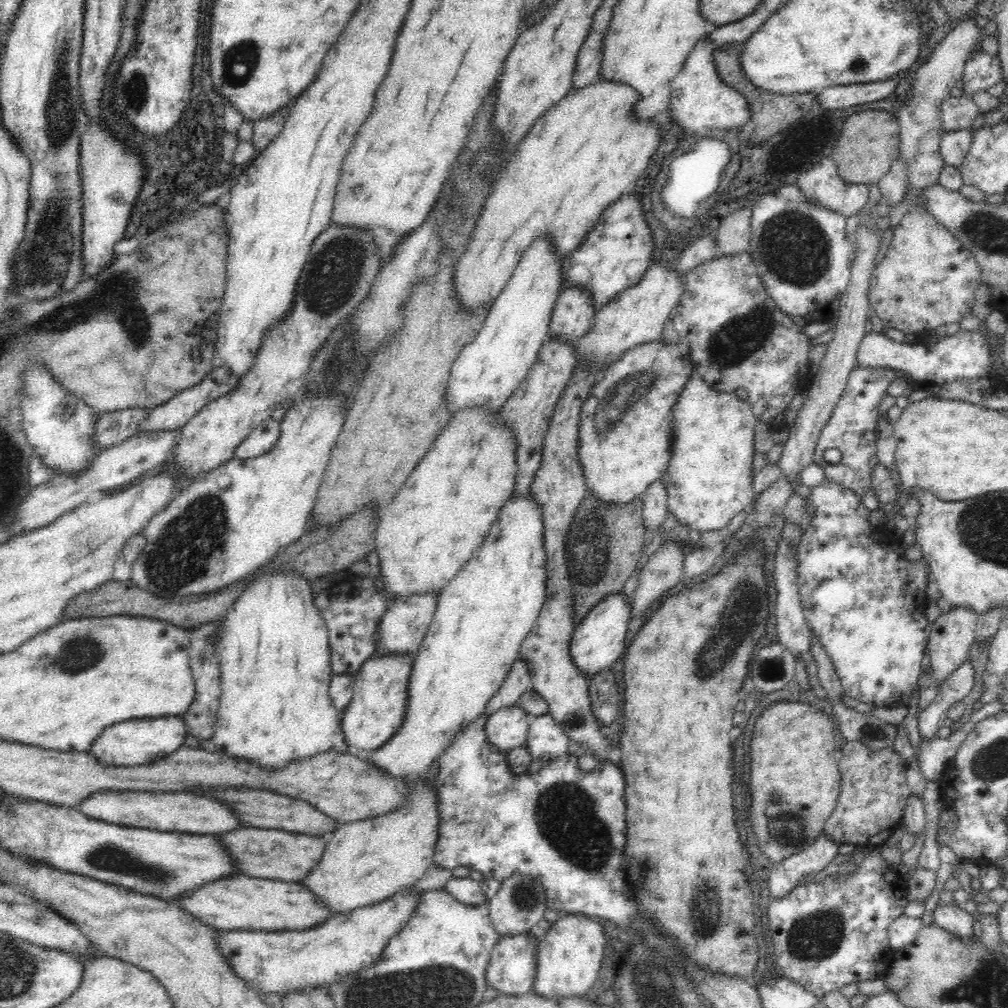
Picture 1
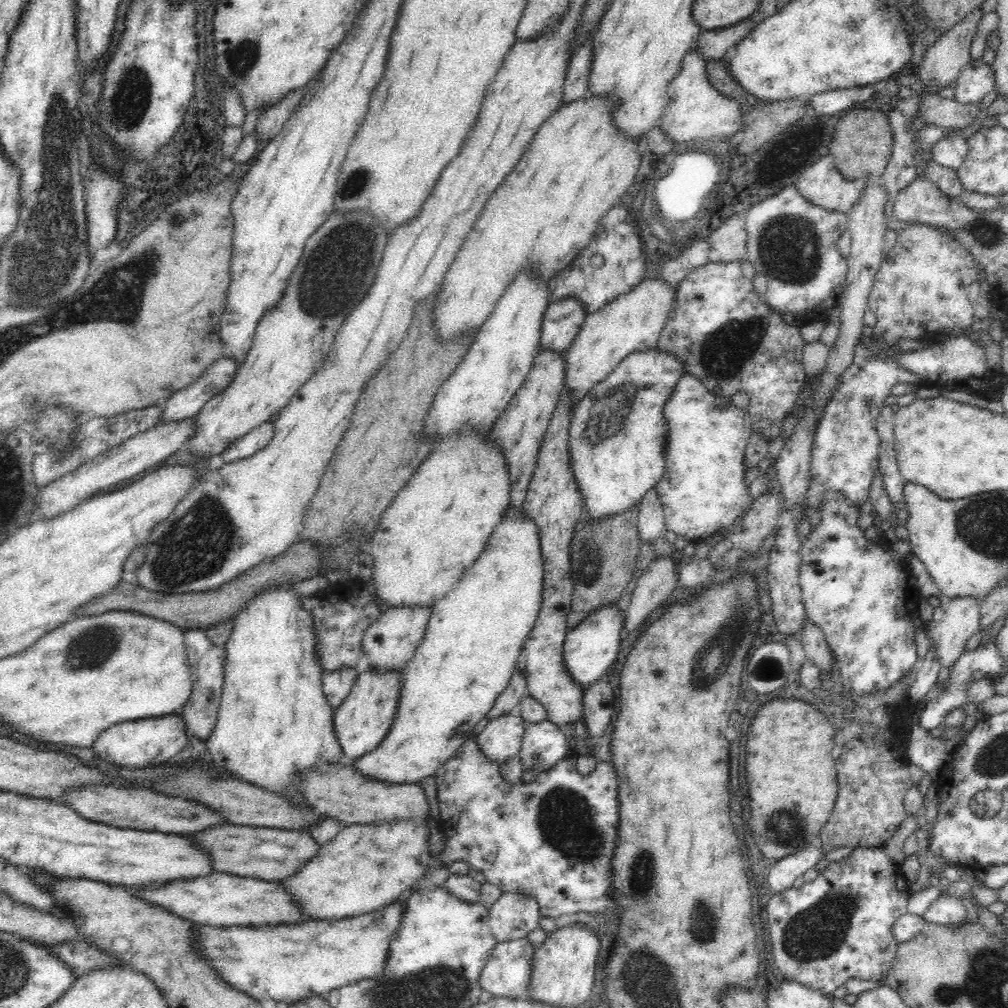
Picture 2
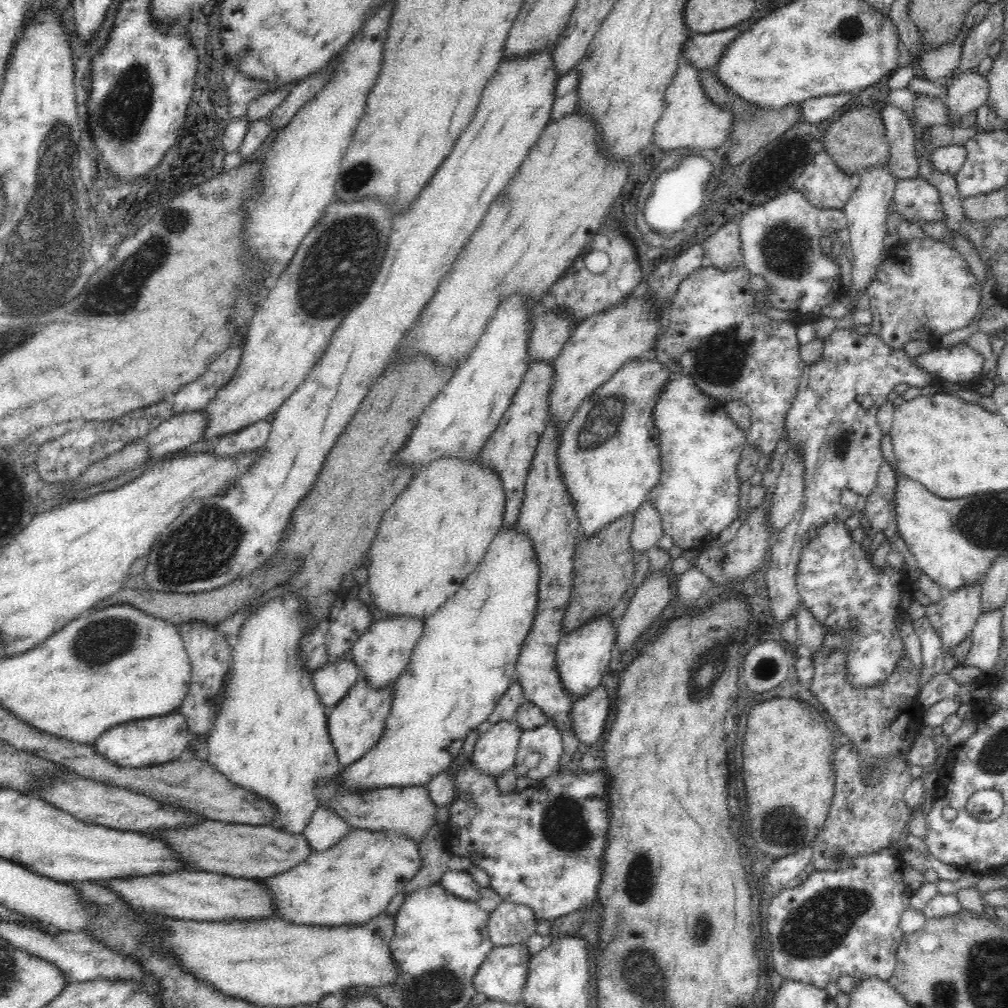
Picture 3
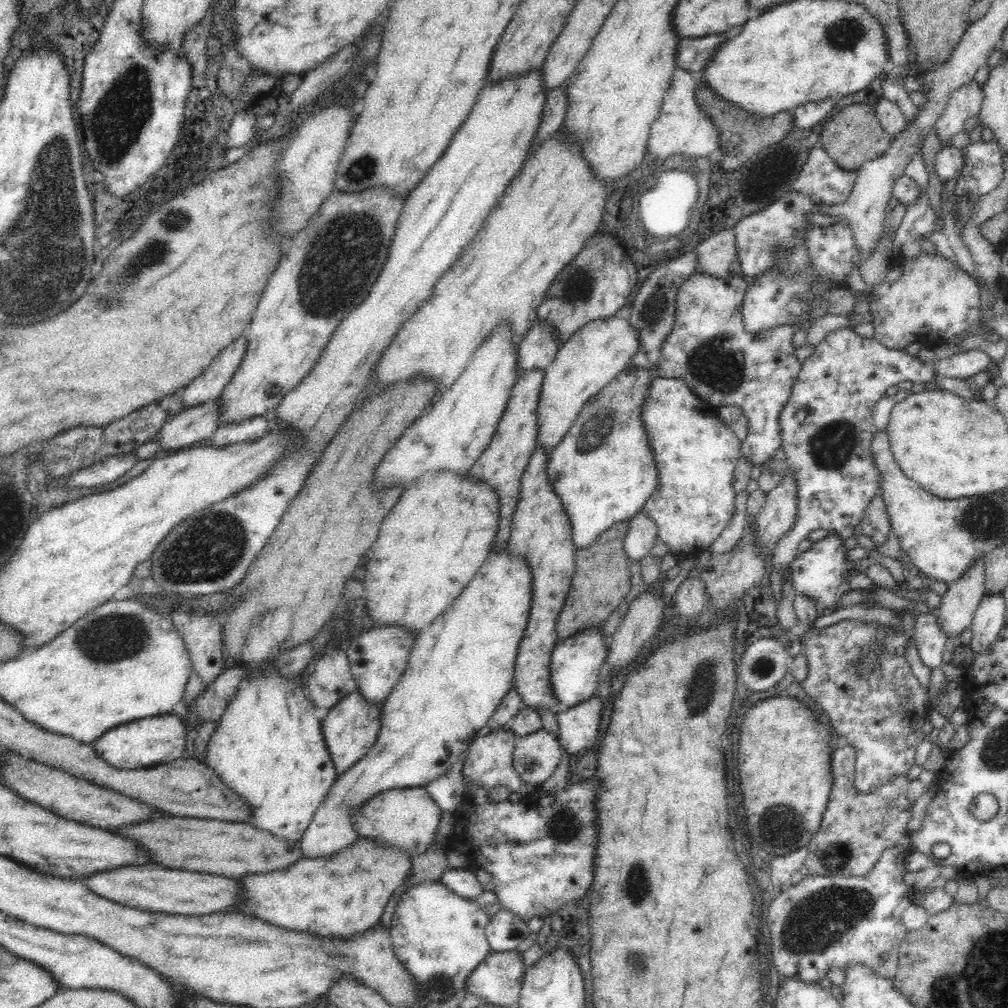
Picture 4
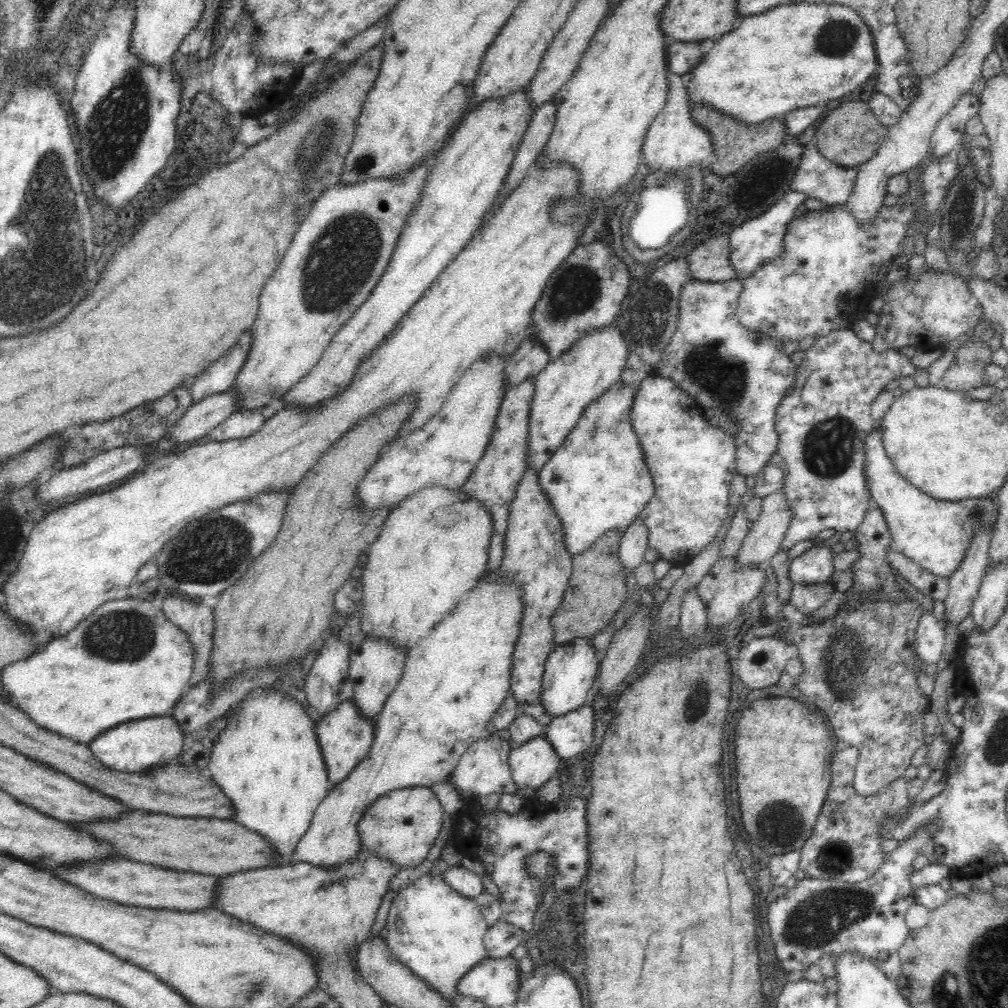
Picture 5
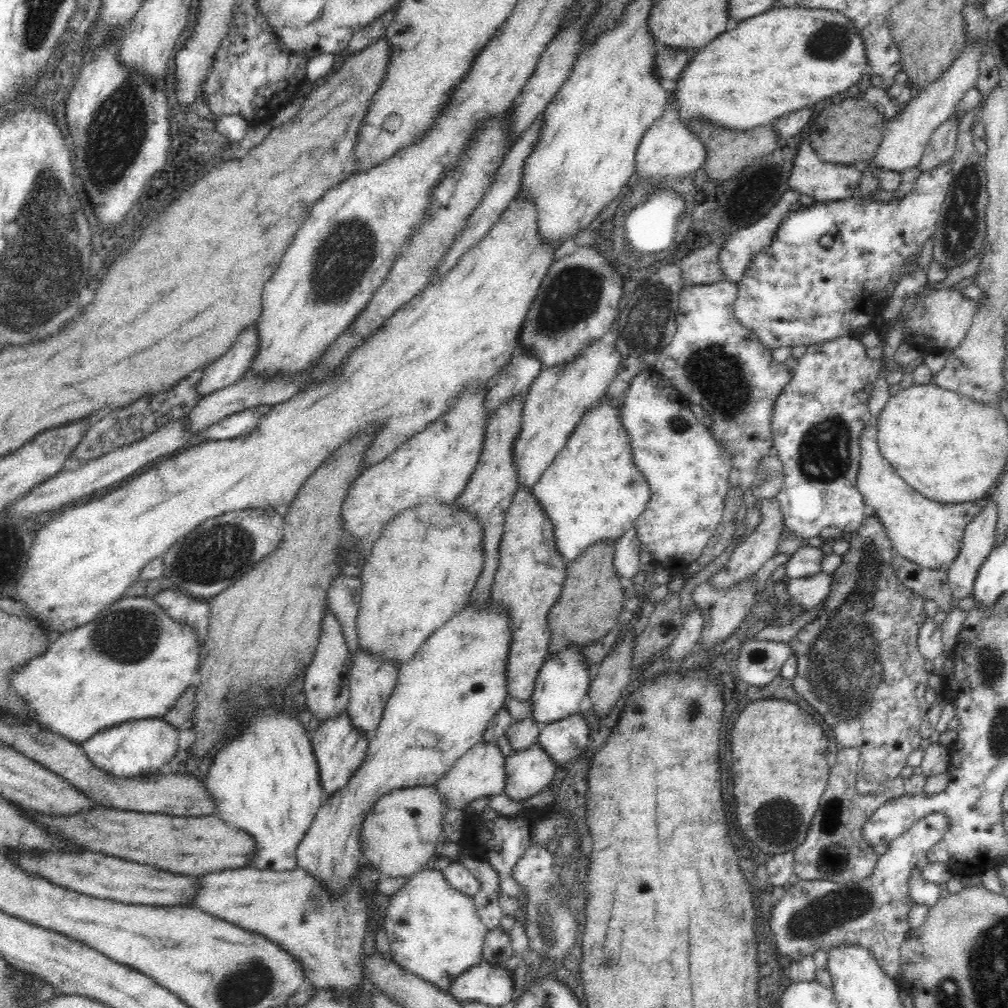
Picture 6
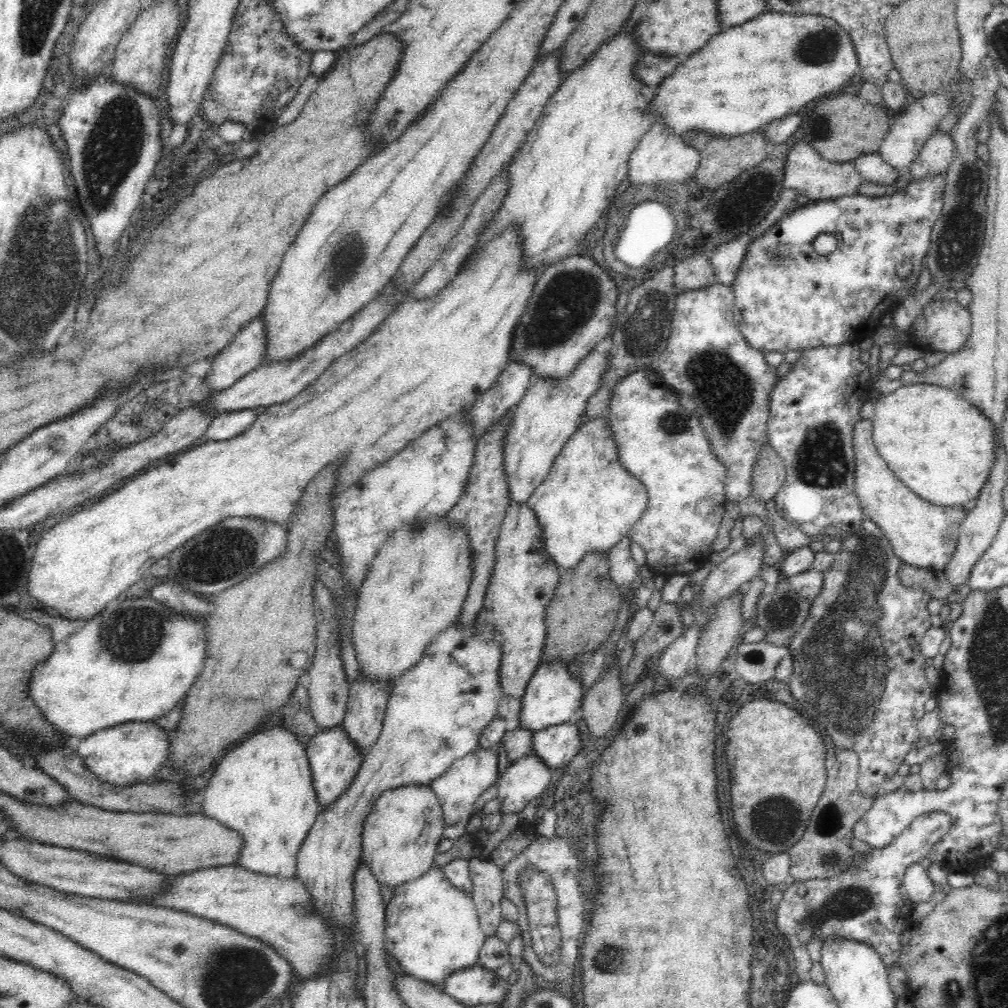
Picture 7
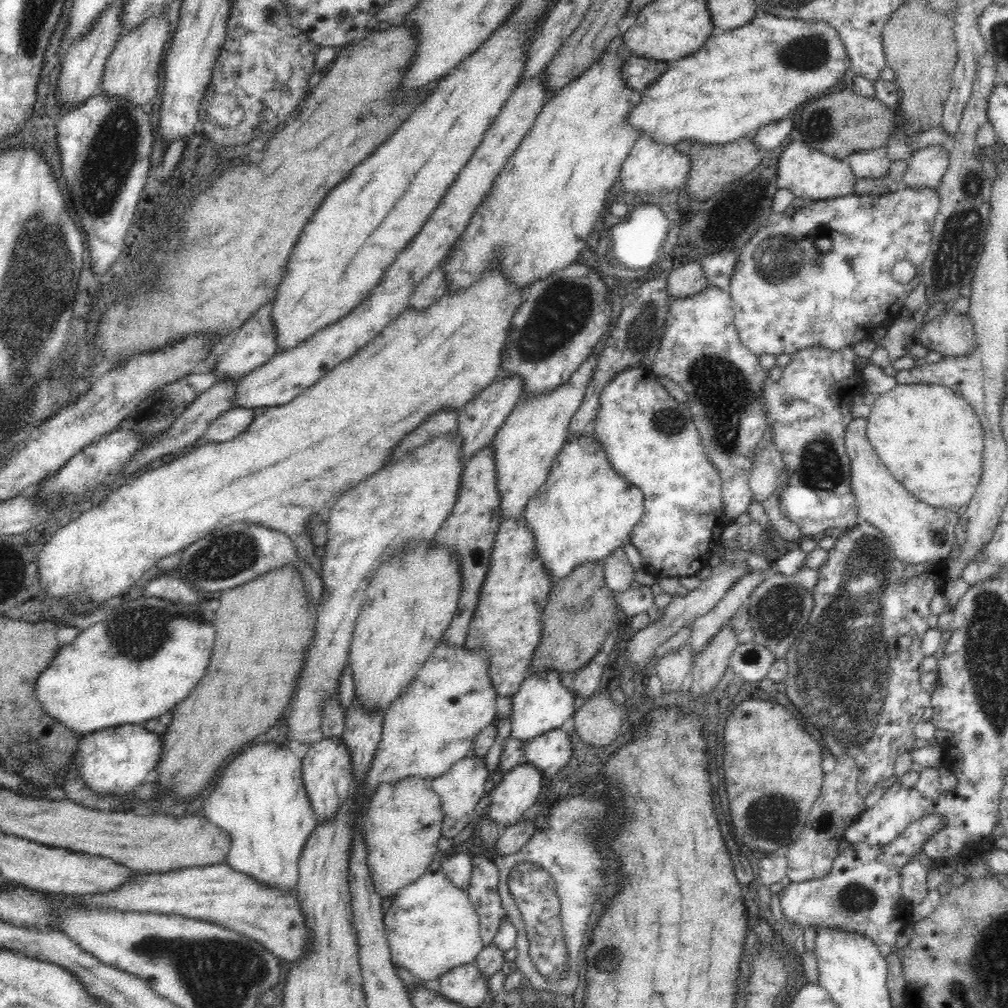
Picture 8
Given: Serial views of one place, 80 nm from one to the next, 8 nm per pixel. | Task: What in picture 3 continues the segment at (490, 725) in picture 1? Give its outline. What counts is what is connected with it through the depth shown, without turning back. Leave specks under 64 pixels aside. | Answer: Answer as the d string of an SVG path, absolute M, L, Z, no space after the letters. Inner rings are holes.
M514 720L492 724L473 746L472 767L497 780L503 772L514 767L520 734L522 729Z

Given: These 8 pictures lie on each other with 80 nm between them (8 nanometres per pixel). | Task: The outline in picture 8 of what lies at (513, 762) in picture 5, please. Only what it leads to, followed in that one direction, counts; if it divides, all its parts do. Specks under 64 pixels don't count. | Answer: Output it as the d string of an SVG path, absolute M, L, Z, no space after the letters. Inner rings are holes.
M522 763L503 774L500 782L491 791L491 803L485 818L494 821L496 827L504 830L523 818L524 812L536 804L544 777L534 765Z

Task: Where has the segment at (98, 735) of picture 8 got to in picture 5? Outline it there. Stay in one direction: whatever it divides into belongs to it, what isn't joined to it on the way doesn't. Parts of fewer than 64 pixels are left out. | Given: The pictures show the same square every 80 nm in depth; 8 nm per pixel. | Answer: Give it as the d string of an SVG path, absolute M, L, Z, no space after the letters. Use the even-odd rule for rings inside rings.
M168 714L120 723L104 730L88 747L98 762L114 771L143 772L173 762L182 750L183 734L176 719Z

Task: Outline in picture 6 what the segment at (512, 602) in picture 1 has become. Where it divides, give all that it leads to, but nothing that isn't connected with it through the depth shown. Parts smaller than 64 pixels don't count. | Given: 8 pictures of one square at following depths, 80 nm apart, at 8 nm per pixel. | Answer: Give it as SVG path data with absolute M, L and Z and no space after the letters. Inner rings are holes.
M488 604L484 606L466 606L453 617L450 617L448 622L445 622L438 630L435 630L423 645L419 648L419 652L415 654L404 665L399 666L398 678L396 680L396 686L387 700L383 717L380 719L380 724L375 730L376 734L369 740L367 753L362 761L362 764L355 770L352 778L348 781L348 784L340 789L337 793L334 793L330 798L324 799L323 805L317 810L314 820L311 822L307 833L300 841L297 848L297 866L300 869L308 872L308 875L316 878L316 881L320 881L324 885L324 889L328 889L328 893L332 893L334 897L345 893L345 890L351 885L351 882L355 879L355 874L359 871L363 860L363 848L361 841L361 828L366 815L372 810L374 803L387 792L396 789L410 788L412 786L432 786L440 778L454 766L454 762L458 760L464 753L467 753L475 744L483 742L483 735L488 726L489 721L495 717L495 714L503 708L504 699L508 696L506 690L506 660L508 660L508 646L510 646L510 640L512 640L512 633L510 633L510 625L508 625L508 613L504 613L504 609L492 609L488 607Z

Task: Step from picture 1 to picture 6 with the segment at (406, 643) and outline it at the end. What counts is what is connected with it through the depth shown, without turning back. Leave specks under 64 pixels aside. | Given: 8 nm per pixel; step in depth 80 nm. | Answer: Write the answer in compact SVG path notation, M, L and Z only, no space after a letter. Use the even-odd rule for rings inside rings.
M358 649L353 656L353 663L349 671L350 700L348 700L346 713L352 721L352 725L370 740L376 734L375 730L383 717L387 700L396 686L399 668L394 663L386 663L380 657L374 657L374 655Z

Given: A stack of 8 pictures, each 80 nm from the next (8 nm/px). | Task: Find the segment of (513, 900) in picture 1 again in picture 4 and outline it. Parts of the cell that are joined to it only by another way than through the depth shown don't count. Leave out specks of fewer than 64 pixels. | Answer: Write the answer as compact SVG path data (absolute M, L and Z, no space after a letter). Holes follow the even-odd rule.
M502 908L489 920L485 930L491 953L515 951L530 933L524 919Z

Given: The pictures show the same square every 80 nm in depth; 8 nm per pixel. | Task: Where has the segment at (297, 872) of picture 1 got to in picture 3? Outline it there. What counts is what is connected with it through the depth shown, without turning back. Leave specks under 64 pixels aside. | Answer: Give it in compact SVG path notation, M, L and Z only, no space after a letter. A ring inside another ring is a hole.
M204 820L196 826L182 826L174 830L162 830L158 836L180 854L184 864L188 862L196 871L232 875L236 878L262 879L276 876L290 870L296 864L306 860L310 845L304 835L290 834L276 830L270 825L234 824Z

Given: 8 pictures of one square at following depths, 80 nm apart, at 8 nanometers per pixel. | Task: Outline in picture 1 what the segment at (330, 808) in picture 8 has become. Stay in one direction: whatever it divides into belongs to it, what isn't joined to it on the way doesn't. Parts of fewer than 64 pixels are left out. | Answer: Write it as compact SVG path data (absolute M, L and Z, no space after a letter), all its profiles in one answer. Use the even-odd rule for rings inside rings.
M413 654L377 655L364 661L355 673L352 698L341 711L340 727L345 737L348 751L376 750L386 743L400 728L406 714L408 700L408 676L414 662Z

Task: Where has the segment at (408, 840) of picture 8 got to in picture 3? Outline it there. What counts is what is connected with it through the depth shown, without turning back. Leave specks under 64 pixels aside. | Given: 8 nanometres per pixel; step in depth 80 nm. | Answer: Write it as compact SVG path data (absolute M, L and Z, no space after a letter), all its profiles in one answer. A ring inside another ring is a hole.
M338 779L330 781L319 788L319 804L325 804L337 812L352 829L368 830L376 833L398 831L414 843L423 841L428 830L435 824L436 805L433 803L425 785L411 787L386 787L364 791L363 793L346 793L338 789Z

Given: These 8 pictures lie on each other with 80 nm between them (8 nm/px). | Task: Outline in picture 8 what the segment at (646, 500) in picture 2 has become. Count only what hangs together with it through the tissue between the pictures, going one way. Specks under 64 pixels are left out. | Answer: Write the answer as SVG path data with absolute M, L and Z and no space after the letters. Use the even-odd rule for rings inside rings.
M622 547L617 548L609 557L602 560L604 582L612 593L622 593L630 588L634 580L634 570Z

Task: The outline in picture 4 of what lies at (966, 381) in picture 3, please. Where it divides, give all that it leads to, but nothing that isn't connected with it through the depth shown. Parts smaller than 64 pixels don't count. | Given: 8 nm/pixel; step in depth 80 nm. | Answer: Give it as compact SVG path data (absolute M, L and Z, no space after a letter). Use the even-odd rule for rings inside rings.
M974 349L958 352L958 354L950 356L950 358L936 360L931 365L937 374L942 374L942 376L948 378L963 379L985 370L990 363L992 361L988 352Z

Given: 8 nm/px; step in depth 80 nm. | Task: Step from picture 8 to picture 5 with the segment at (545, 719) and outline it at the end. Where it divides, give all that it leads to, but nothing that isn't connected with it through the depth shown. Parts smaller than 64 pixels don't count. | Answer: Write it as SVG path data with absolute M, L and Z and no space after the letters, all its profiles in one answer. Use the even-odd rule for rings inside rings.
M575 638L569 643L555 647L547 656L540 680L540 703L544 712L552 718L572 712L584 704L588 690L596 679L598 670L596 650L591 638Z

